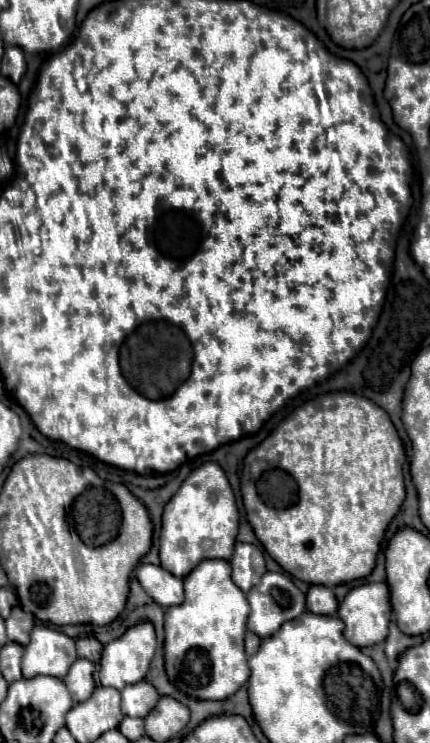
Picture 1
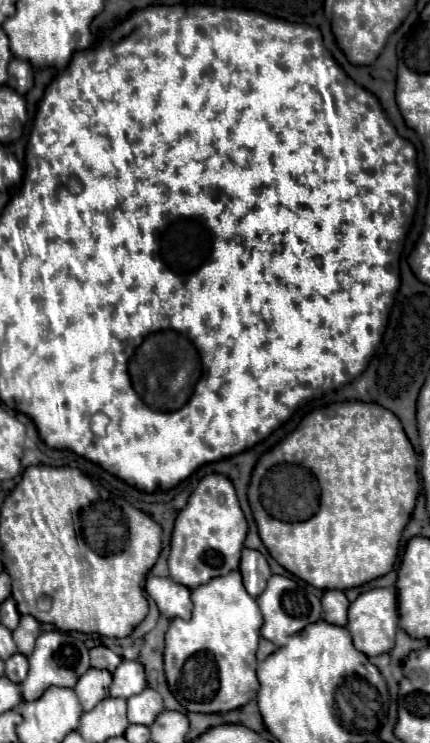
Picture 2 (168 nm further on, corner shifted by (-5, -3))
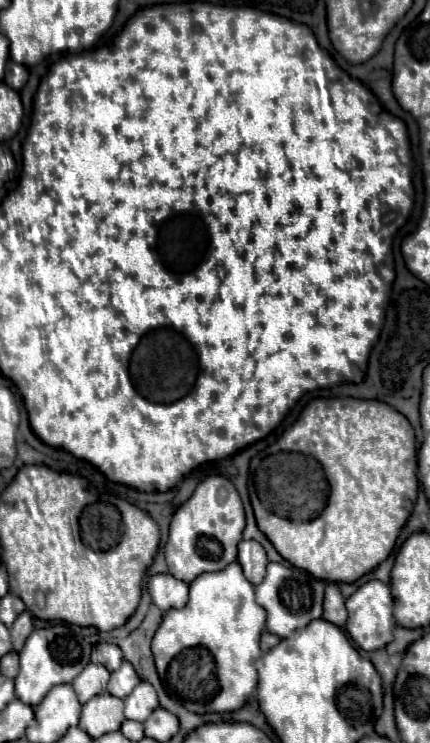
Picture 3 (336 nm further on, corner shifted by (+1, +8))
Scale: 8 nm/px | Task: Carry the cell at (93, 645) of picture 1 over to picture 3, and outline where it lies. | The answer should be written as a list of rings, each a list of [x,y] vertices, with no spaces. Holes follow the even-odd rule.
[[[98,643],[92,649],[92,661],[104,665],[108,671],[114,671],[122,663],[122,651],[114,643]]]

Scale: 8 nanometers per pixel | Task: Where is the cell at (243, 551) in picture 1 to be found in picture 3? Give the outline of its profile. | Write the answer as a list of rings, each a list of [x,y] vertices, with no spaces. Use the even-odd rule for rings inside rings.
[[[240,541],[238,543],[238,563],[244,569],[244,577],[258,585],[266,575],[266,551],[258,541]]]

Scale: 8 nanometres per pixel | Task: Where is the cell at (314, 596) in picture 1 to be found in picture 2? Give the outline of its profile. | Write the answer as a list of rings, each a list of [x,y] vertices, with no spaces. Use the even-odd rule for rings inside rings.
[[[328,590],[322,598],[322,620],[336,624],[336,626],[346,626],[346,614],[348,614],[348,598],[344,596],[342,590]]]

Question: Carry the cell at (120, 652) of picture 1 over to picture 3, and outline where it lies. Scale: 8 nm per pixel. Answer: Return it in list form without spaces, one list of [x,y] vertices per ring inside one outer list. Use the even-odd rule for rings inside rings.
[[[122,661],[120,669],[114,671],[114,673],[110,675],[108,693],[114,695],[114,697],[120,697],[120,699],[122,699],[122,697],[126,697],[126,695],[128,695],[128,693],[138,685],[138,683],[140,683],[140,677],[136,675],[132,663]]]

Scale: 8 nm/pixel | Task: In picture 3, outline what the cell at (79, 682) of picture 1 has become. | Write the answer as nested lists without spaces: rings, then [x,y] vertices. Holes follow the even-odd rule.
[[[88,663],[86,669],[72,681],[72,687],[74,687],[76,695],[78,695],[78,701],[86,703],[94,695],[104,693],[108,677],[110,677],[110,673],[108,673],[108,669],[104,665]]]

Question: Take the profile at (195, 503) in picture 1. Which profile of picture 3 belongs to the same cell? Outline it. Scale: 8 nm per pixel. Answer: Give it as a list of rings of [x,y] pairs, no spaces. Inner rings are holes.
[[[210,475],[202,479],[192,497],[174,513],[170,523],[170,537],[164,549],[168,569],[174,577],[190,583],[206,571],[220,571],[236,561],[236,545],[242,539],[246,525],[242,501],[228,477]]]

